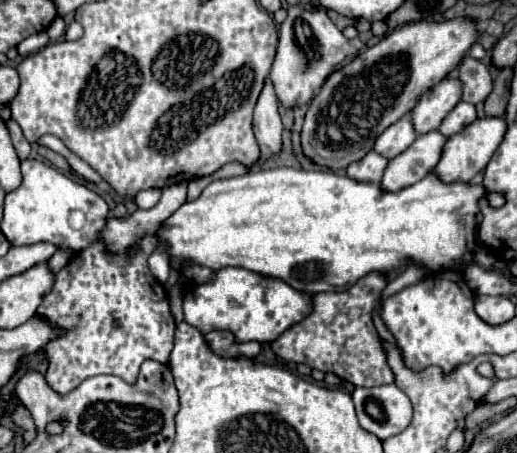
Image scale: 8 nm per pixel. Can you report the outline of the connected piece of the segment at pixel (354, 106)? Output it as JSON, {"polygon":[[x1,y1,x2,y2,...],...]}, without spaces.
{"polygon":[[456,17,448,21,416,21,394,29,380,43,358,53,358,57,354,57,348,65,340,67,326,79,322,91,312,99,312,105,306,113,306,123,302,127,304,153,314,163,334,171,362,159,374,147,378,133,382,133,382,129,390,127,394,121,410,113,422,93,440,83,464,59,466,51,472,47,472,43,476,43,476,39,478,29,470,17]]}

